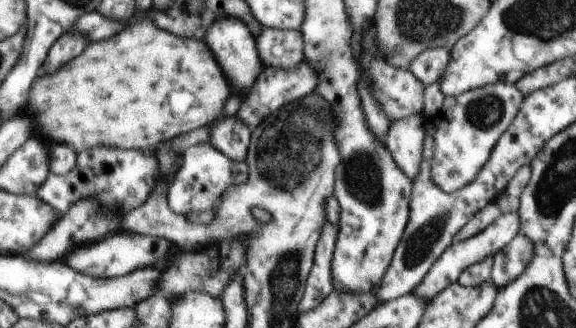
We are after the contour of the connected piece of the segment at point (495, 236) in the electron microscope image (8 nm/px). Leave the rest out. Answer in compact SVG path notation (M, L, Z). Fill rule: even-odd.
M506 214L506 216L500 216L498 220L494 220L494 224L490 224L490 226L486 228L484 232L480 232L478 236L472 236L472 238L468 240L452 243L441 258L433 264L432 270L425 276L424 282L417 288L414 288L414 296L426 300L427 303L433 301L434 296L440 295L441 292L446 290L446 287L457 282L466 268L470 268L470 266L474 266L474 264L486 260L488 256L494 258L498 252L502 252L502 248L508 247L520 230L519 224L519 214Z

